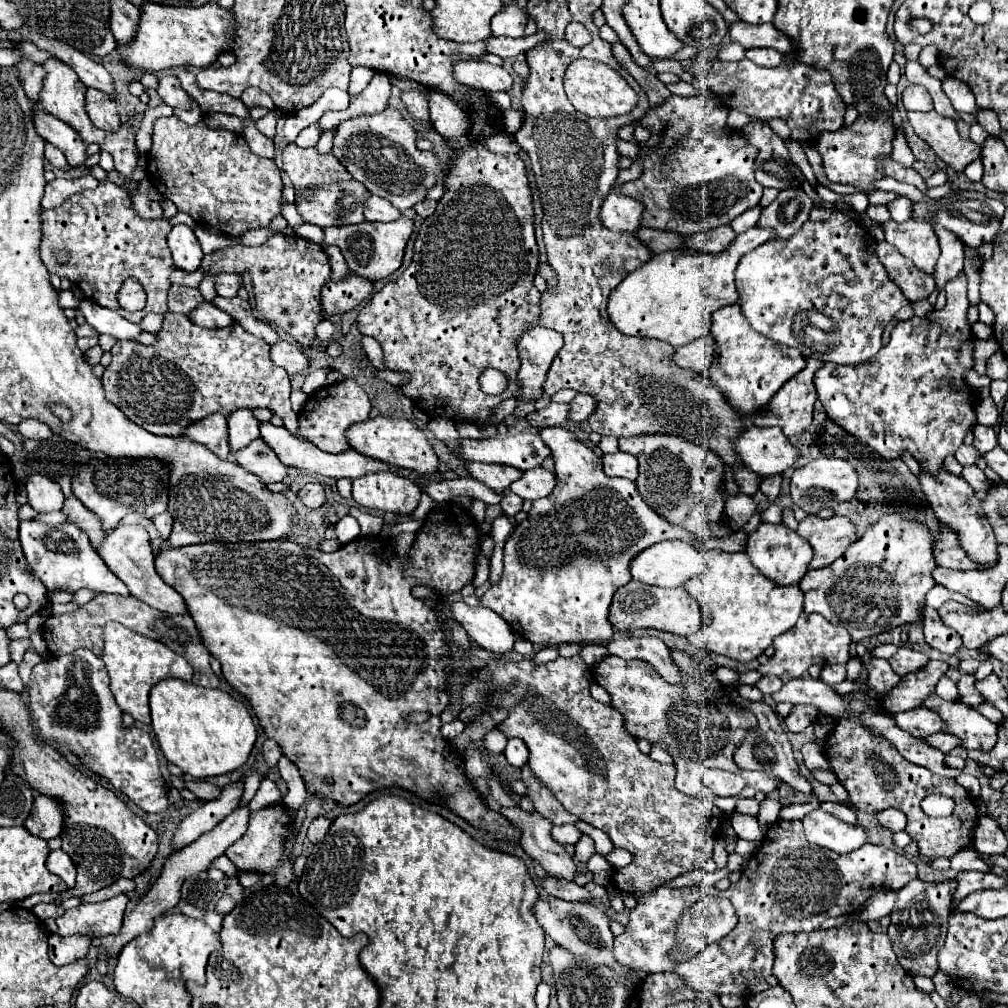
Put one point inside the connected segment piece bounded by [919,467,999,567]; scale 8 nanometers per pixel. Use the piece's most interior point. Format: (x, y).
(952, 499)

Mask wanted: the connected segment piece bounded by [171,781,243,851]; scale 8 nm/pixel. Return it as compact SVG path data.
M243 781L225 785L217 799L207 801L203 807L185 817L185 821L181 821L179 831L173 835L171 849L179 851L185 845L193 843L205 831L211 831L221 819L225 819L233 809L239 807L241 797L243 797Z

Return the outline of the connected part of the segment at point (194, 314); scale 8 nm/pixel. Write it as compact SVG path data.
M199 303L189 315L189 321L199 325L199 327L207 327L207 329L215 329L215 327L229 327L229 323L233 323L233 319L229 315L225 315L225 311L217 309L213 303Z

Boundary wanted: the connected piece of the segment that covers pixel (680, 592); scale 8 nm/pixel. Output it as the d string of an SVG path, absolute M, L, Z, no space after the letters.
M629 581L621 589L615 591L613 603L609 609L609 621L615 631L629 631L629 629L659 629L673 635L687 637L701 629L701 611L697 601L687 595L683 587L677 589L663 589L645 585L639 581Z

